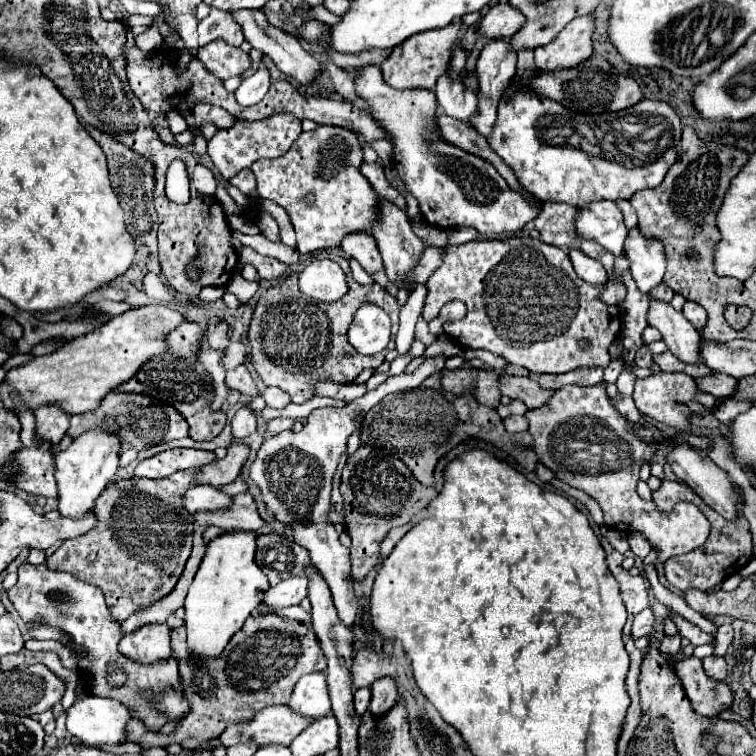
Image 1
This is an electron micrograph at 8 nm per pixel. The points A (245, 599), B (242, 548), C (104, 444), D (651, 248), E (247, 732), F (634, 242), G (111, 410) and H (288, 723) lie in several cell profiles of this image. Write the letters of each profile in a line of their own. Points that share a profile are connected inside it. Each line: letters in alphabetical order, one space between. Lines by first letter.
A B
C
D F
E H
G

